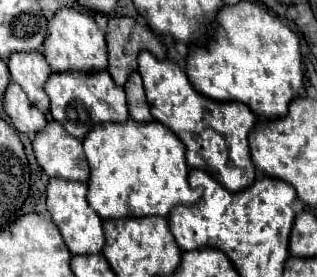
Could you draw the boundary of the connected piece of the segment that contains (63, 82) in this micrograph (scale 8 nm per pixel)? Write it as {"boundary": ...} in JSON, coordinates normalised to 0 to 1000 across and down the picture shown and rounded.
{"boundary":[[[331,249],[306,264],[161,264],[142,300],[142,336],[161,357],[161,422],[243,502],[262,502],[306,444],[388,444],[407,430],[394,329],[388,314],[363,307]]]}

